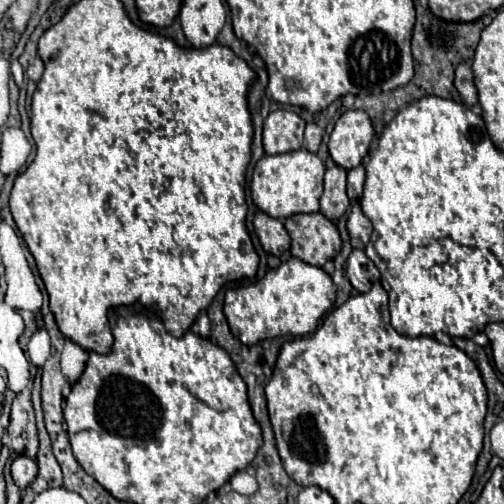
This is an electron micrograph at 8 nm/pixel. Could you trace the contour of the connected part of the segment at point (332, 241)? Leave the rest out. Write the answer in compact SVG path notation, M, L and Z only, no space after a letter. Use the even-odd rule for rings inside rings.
M320 212L316 214L294 214L284 220L284 226L292 238L292 256L324 266L342 250L338 228Z

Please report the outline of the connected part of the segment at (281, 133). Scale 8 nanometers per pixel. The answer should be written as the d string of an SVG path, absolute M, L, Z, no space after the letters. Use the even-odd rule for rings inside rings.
M292 110L270 112L264 120L264 150L266 154L284 154L302 146L304 120Z

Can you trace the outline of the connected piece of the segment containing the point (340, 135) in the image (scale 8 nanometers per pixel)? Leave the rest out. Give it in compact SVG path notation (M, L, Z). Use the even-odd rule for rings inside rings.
M346 110L328 140L330 158L346 168L352 170L360 166L362 158L368 154L370 144L374 140L374 126L370 116L364 110Z

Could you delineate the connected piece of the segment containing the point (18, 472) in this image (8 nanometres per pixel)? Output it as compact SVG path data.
M20 456L12 462L12 478L18 488L28 488L38 474L38 466L34 460L28 460L28 456Z

